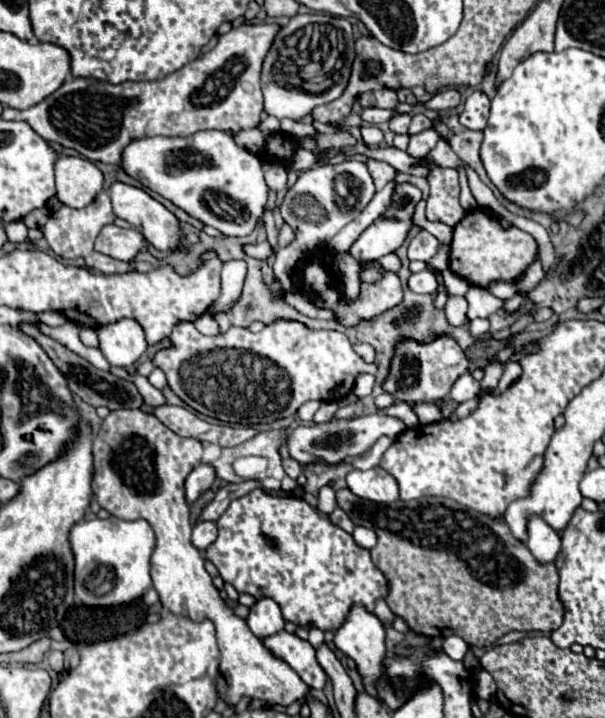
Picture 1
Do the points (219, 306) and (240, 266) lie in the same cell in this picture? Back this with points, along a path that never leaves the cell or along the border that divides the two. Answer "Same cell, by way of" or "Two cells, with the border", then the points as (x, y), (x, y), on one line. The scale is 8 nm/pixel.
Same cell, by way of (231, 286)

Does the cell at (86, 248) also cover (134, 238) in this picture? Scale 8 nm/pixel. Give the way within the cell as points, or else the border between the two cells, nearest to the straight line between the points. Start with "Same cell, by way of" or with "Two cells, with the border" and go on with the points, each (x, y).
Two cells, with the border (114, 223), (102, 227), (100, 234), (96, 237), (96, 241), (94, 241), (94, 249), (98, 253), (109, 255), (114, 259), (129, 262)

